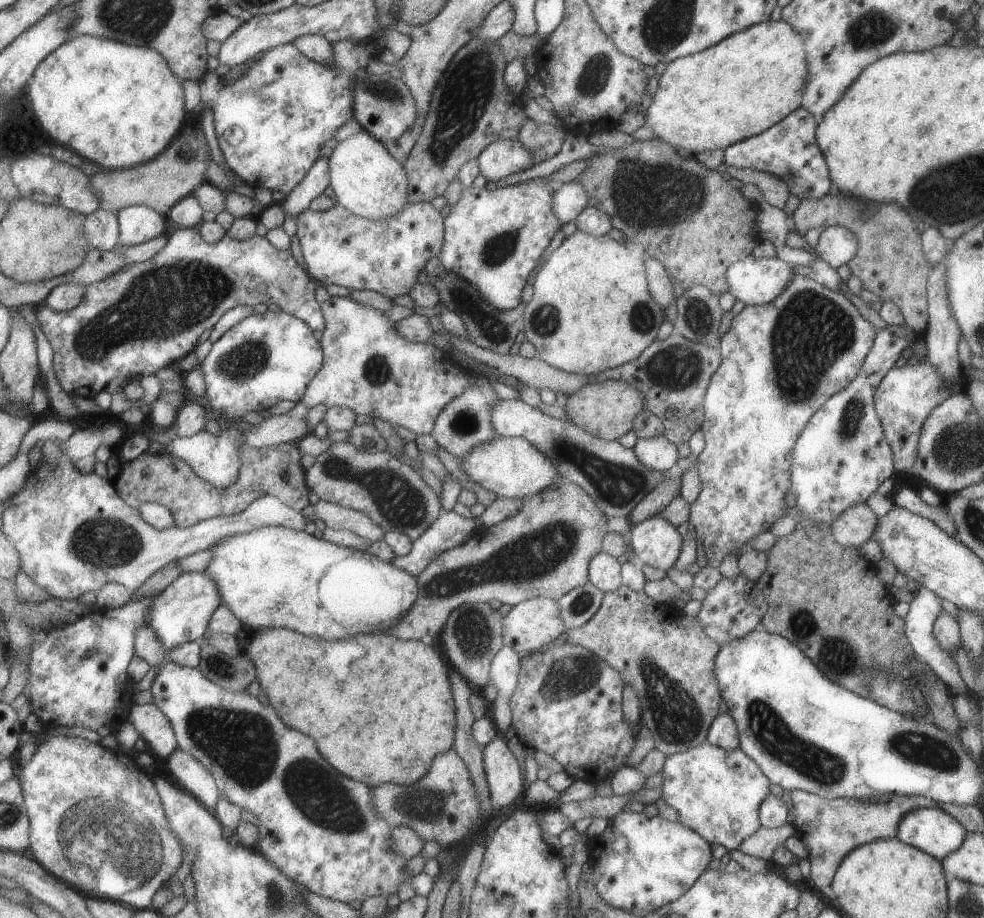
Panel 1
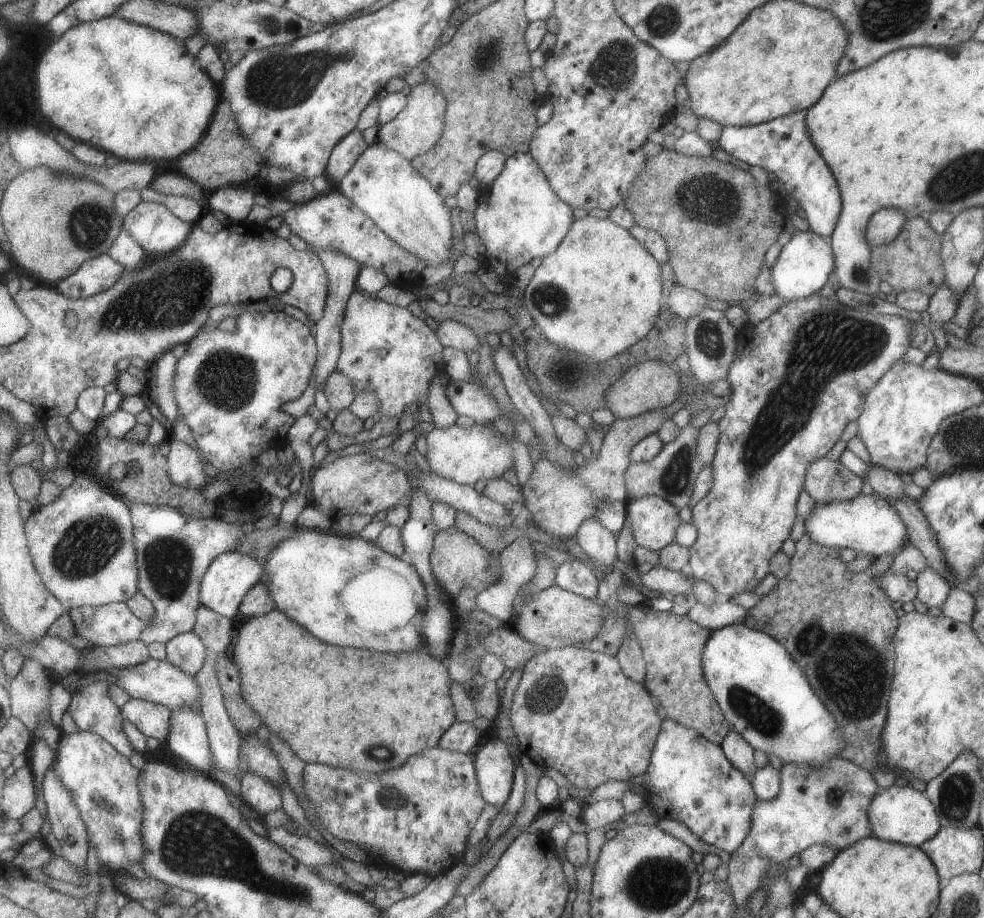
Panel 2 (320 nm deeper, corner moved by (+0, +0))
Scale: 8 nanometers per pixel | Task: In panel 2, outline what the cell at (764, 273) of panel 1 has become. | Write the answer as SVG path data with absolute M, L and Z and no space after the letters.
M810 229L805 232L797 231L797 234L783 245L777 260L769 269L769 281L780 298L787 301L805 299L819 292L834 267L829 239L814 234Z

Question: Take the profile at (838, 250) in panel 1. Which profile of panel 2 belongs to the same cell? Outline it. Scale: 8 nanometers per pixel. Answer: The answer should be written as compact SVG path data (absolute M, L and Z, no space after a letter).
M883 208L877 210L865 228L865 242L870 249L878 245L888 244L893 241L905 224L906 217L901 210L895 208Z

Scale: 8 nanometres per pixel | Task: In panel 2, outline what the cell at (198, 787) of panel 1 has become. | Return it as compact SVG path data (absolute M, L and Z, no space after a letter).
M175 708L169 718L167 748L189 768L207 774L212 759L202 714L193 708Z

